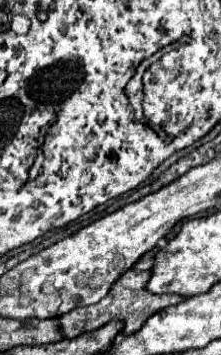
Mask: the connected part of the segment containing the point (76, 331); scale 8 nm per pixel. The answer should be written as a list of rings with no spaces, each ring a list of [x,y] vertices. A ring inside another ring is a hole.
[[[130,269],[112,285],[110,293],[102,301],[98,301],[98,303],[94,303],[90,307],[78,307],[74,311],[68,311],[66,315],[60,315],[58,325],[60,325],[62,337],[72,339],[72,337],[78,337],[78,335],[82,335],[86,331],[94,331],[94,329],[98,329],[98,327],[102,327],[102,325],[106,325],[110,321],[122,321],[124,327],[122,327],[120,333],[130,335],[130,333],[138,331],[138,327],[142,327],[144,319],[148,319],[154,311],[160,311],[160,309],[164,309],[168,305],[174,305],[174,303],[182,301],[180,295],[152,295],[150,291],[146,291],[148,279],[150,279],[150,271],[140,271],[138,273],[138,271]]]

